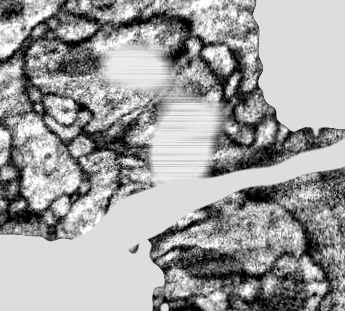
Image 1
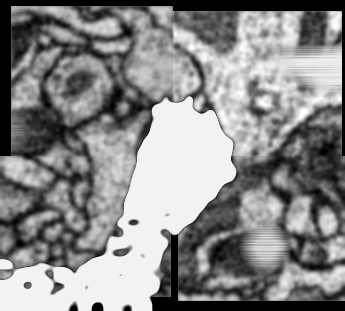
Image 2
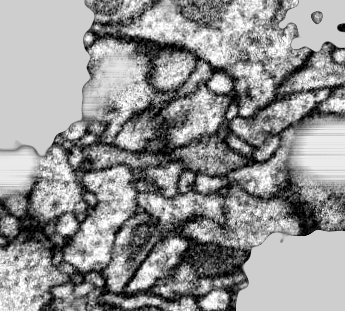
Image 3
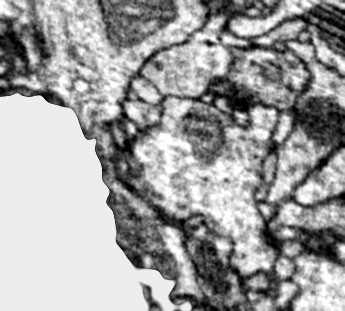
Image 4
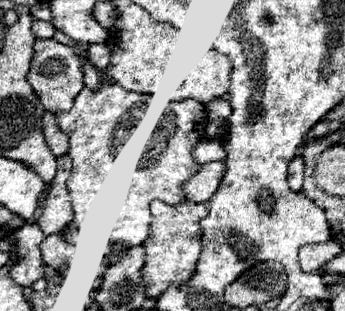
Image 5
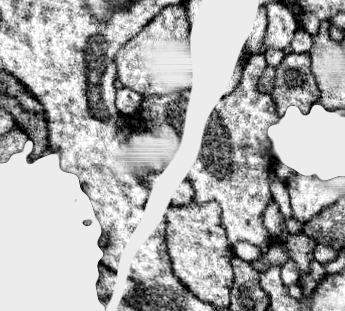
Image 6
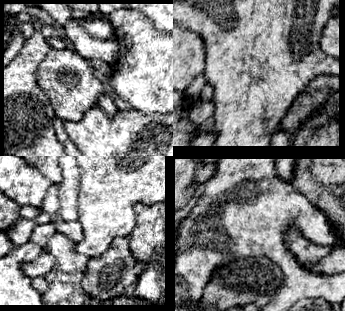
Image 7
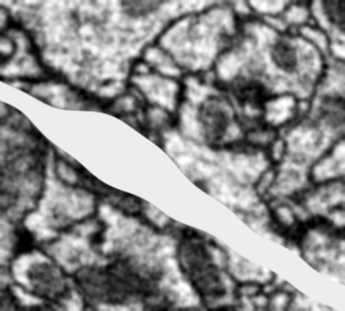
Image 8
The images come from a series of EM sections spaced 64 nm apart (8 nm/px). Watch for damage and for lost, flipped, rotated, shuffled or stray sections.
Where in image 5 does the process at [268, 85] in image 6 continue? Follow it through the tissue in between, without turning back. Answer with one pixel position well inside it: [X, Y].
[90, 77]

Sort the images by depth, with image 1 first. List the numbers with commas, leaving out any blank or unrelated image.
1, 3, 8, 4, 2, 7, 5, 6

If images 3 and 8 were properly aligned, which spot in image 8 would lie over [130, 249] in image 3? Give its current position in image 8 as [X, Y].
[206, 262]

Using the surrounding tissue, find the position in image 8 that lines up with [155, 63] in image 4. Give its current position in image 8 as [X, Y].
[172, 32]

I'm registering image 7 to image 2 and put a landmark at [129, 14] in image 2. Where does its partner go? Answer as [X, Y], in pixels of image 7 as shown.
[121, 21]

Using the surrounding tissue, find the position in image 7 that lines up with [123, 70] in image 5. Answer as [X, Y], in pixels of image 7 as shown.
[133, 88]

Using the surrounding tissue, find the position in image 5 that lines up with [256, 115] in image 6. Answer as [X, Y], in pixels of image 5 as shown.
[90, 107]

